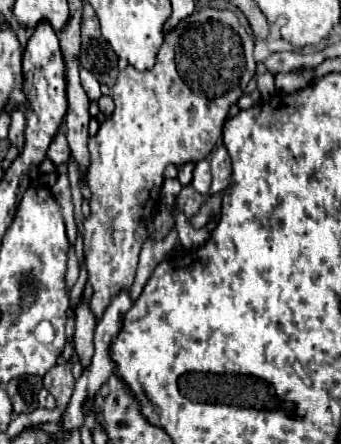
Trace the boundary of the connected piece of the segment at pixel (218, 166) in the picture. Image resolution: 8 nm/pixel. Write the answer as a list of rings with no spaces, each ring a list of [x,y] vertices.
[[[219,147],[211,155],[211,175],[213,175],[213,183],[209,189],[211,195],[225,191],[225,187],[229,185],[229,179],[231,179],[231,159],[229,159],[225,147]]]

